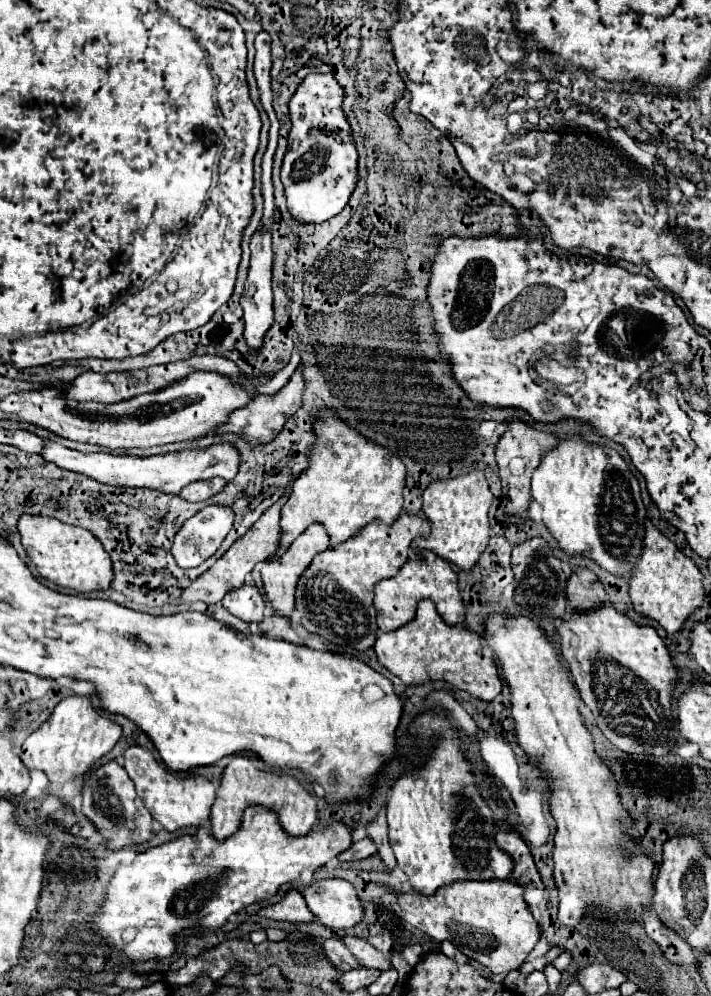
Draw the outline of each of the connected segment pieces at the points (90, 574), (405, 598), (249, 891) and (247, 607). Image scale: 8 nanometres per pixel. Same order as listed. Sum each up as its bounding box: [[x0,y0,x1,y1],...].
[[18,516,112,592],[374,552,464,632],[92,804,352,960],[222,586,264,624]]

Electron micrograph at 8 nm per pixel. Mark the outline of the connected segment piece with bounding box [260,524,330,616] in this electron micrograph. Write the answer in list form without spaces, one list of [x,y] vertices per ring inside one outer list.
[[[312,524],[308,526],[290,546],[282,556],[270,556],[264,564],[260,564],[260,572],[262,572],[262,582],[264,582],[264,590],[274,606],[274,612],[280,616],[290,616],[292,608],[294,608],[294,590],[296,590],[296,580],[298,576],[306,570],[308,562],[314,558],[314,554],[318,554],[320,550],[326,550],[330,546],[330,538],[328,532],[322,524]]]

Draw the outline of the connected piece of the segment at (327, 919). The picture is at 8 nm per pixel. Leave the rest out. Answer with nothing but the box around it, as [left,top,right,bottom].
[302,878,362,930]

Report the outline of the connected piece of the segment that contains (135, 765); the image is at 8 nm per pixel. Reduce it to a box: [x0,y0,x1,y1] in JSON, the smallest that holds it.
[124,744,216,832]

